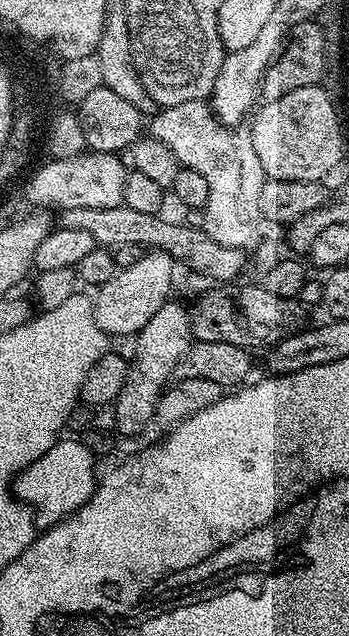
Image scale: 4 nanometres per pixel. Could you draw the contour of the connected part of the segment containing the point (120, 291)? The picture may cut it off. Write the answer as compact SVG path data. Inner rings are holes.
M163 250L144 253L131 266L116 269L115 275L93 294L93 316L97 320L97 328L109 336L136 335L172 297L171 281L175 278L175 270L175 259Z

